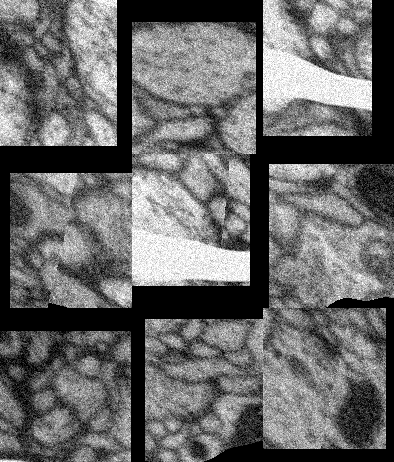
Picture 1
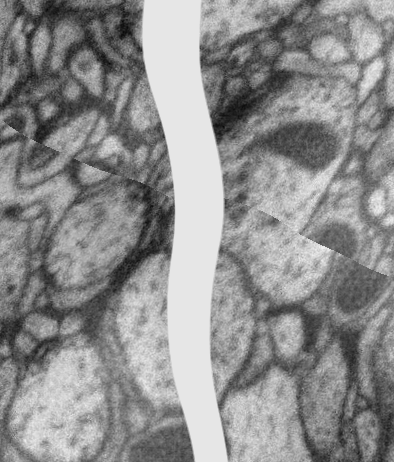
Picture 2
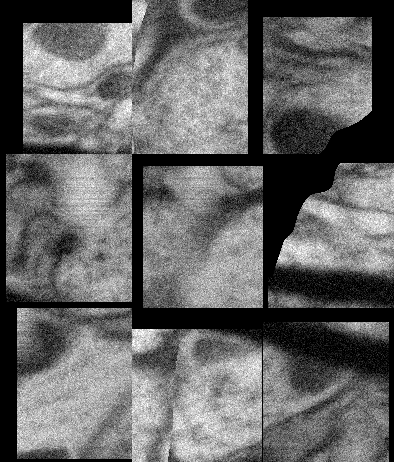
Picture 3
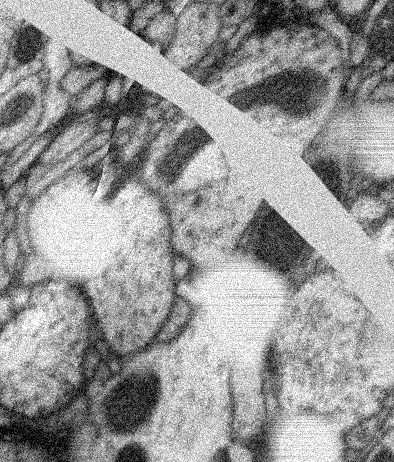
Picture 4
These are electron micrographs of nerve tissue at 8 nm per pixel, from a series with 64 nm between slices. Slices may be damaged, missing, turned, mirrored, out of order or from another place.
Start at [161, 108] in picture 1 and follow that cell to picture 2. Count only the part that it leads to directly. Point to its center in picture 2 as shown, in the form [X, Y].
[262, 356]

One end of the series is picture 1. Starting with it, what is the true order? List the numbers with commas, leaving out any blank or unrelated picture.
1, 2, 3, 4

